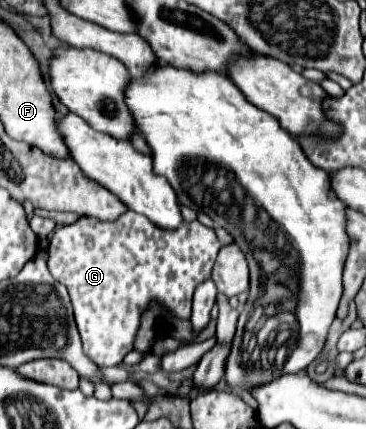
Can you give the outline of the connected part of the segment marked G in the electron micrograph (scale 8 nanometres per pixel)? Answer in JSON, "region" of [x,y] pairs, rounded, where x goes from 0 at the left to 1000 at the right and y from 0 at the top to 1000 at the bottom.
{"region":[[[350,490],[311,517],[230,503],[202,522],[153,531],[137,559],[131,625],[142,643],[164,662],[175,662],[191,681],[202,741],[230,802],[230,825],[279,858],[279,853],[322,853],[333,834],[361,816],[361,797],[383,760],[383,737],[415,699],[454,709],[486,741],[519,741],[525,685],[541,662],[574,648],[596,583],[601,573],[585,536],[552,527],[536,513],[497,517],[481,536],[454,541],[448,531],[410,522],[399,503],[377,503],[372,494]]]}

